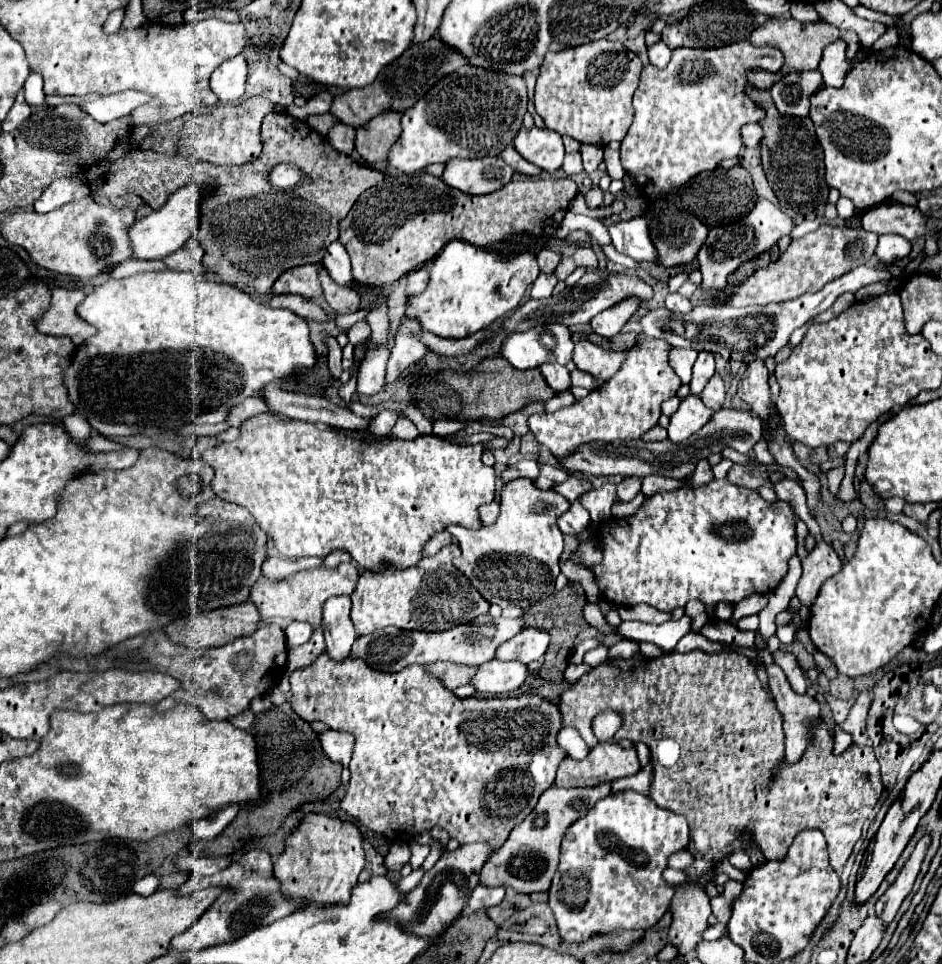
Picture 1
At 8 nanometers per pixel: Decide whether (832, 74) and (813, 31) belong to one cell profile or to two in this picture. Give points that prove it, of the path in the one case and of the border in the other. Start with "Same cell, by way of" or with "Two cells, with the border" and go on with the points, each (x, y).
Two cells, with the border (818, 69), (825, 46), (828, 46), (829, 44), (831, 44), (831, 42), (834, 42), (838, 39), (843, 39), (847, 43), (847, 58), (853, 62)

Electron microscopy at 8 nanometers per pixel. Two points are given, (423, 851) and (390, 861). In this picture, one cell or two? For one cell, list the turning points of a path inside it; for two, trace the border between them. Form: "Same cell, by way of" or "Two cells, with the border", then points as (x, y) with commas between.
Two cells, with the border (408, 844), (411, 853), (409, 863)

